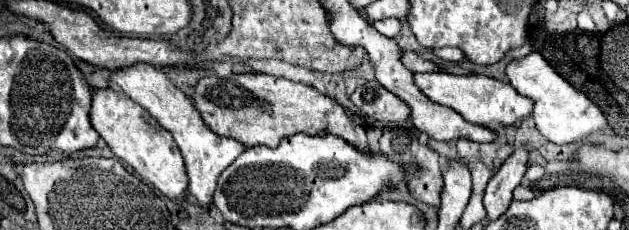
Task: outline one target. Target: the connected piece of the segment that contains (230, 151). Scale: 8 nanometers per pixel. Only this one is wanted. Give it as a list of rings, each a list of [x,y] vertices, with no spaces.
[[[138,63],[132,67],[124,67],[116,71],[110,79],[112,85],[120,87],[130,99],[134,99],[138,105],[142,105],[166,131],[172,133],[176,145],[182,151],[184,163],[186,163],[186,173],[188,173],[188,193],[198,199],[200,205],[210,205],[212,203],[212,193],[216,189],[216,181],[220,173],[244,153],[246,145],[240,145],[240,141],[232,141],[230,137],[220,137],[200,121],[200,113],[196,113],[196,107],[192,101],[176,89],[164,73],[156,71],[152,65]]]

